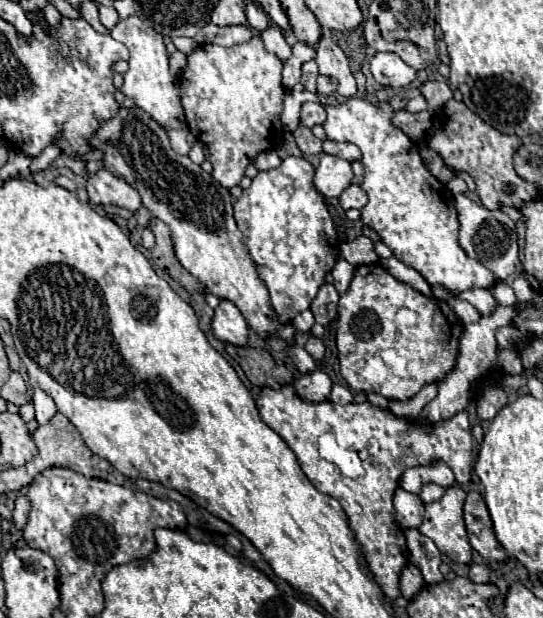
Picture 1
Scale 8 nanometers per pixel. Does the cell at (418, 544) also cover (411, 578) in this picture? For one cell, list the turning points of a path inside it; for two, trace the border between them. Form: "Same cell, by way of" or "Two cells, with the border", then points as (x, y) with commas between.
Two cells, with the border (410, 561), (413, 562), (413, 564), (415, 564), (415, 566), (417, 566), (419, 570), (421, 570), (421, 574), (424, 578), (424, 583)

